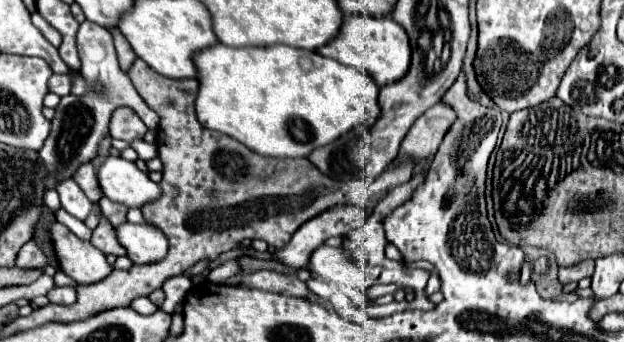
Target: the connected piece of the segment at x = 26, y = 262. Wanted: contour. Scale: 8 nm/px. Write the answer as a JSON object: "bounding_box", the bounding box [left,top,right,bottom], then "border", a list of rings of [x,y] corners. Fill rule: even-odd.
{"bounding_box":[16,240,46,268],"border":[[[28,240],[20,248],[20,252],[16,256],[16,264],[20,268],[44,268],[46,266],[46,254],[40,250],[36,240]]]}

